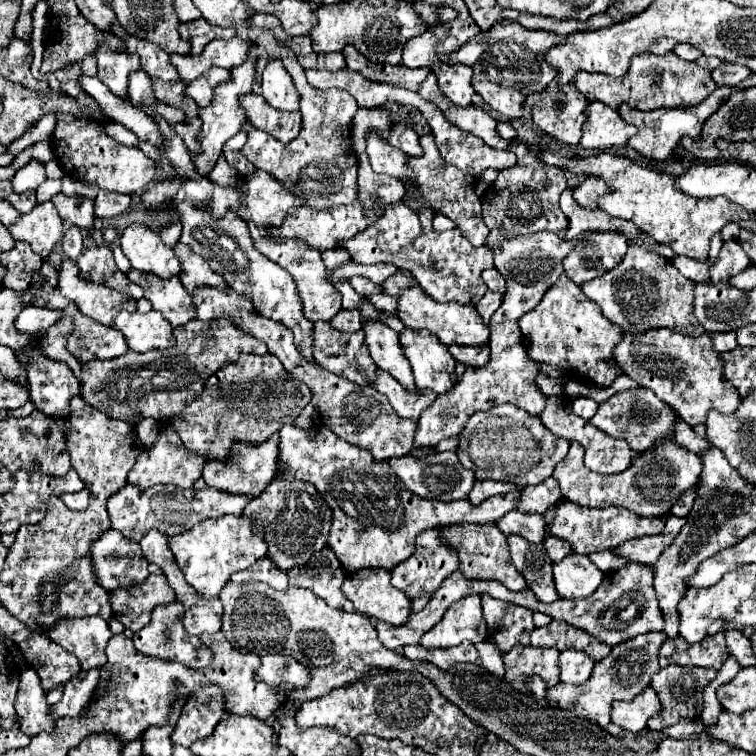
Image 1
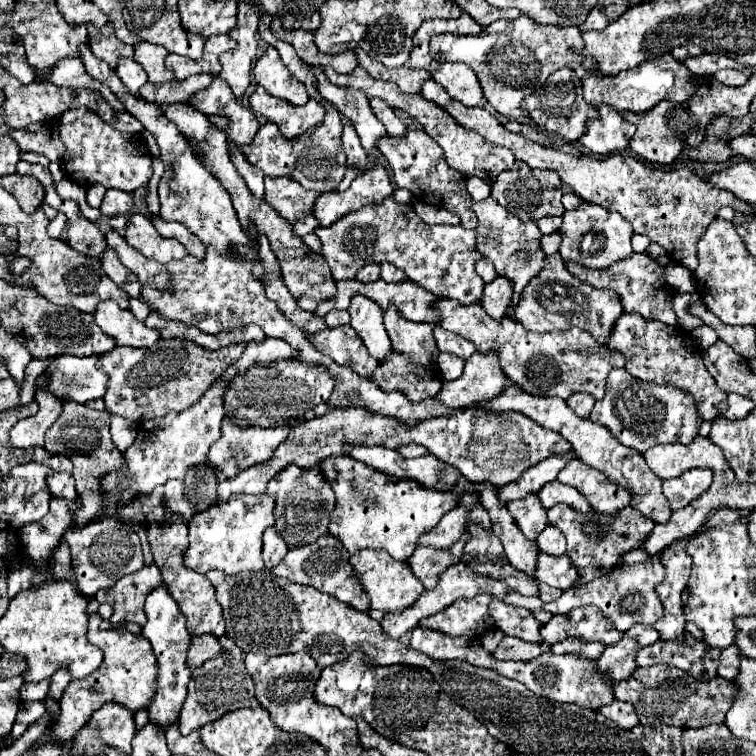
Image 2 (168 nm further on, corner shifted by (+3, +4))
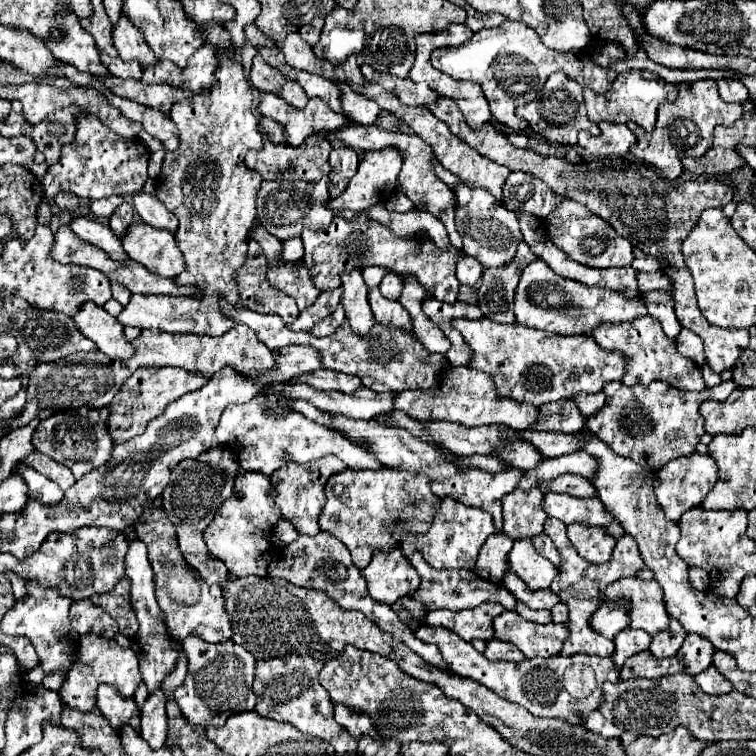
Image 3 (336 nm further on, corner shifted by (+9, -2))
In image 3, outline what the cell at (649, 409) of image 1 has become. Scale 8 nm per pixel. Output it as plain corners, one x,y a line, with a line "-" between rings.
613,381
603,387
603,393
607,395
605,407
601,407
597,415
591,415
585,427
605,441
617,455
633,459
647,471
657,471
671,459
695,453
699,437
705,433
699,415
699,405
707,399
705,391
689,393
663,381
631,387

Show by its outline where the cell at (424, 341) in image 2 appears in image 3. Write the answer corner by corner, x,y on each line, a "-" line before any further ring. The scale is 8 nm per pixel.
373,289
373,291
369,291
369,305
373,309
373,315
375,315
377,323
387,325
387,327
405,329
405,331
413,333
411,319
407,315
405,307
401,307
399,301
389,301
381,295
379,289

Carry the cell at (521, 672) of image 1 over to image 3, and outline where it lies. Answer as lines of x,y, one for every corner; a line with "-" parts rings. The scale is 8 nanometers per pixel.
491,639
487,641
487,649
483,653
487,659
491,661
523,661
525,655
521,655
521,651
517,651
517,647
513,647
511,643
499,641
499,639

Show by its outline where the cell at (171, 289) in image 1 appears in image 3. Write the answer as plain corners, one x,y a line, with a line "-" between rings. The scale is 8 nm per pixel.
77,217
71,221
71,229
83,241
89,241
91,245
103,249
113,261
129,261
129,257
121,247
121,241
117,239
117,235
113,235
113,231
107,225
91,221
87,217

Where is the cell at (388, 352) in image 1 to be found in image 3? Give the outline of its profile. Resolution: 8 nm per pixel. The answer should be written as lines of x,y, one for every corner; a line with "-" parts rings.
349,271
341,275
343,281
343,295
341,305
345,307
345,317
349,321
349,327
359,337
369,337
369,331
375,325
369,299
367,299
367,285
361,277
361,271

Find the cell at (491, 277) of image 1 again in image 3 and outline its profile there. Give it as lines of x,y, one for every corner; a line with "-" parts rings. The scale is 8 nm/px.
461,257
457,263
457,279
463,285
475,285
483,275
483,267
481,263
477,263
477,259
473,257

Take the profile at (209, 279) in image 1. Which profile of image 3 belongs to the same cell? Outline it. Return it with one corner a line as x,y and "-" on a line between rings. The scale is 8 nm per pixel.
141,191
141,193
133,195
133,205
135,205
135,211
139,213
139,217
147,225
157,227
157,229
167,229
169,233
175,235
177,219
165,209
165,205
161,201
157,201
157,197
147,195
147,193

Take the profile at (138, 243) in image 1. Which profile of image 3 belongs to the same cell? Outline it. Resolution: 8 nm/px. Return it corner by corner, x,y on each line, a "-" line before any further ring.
133,223
129,225
129,231
125,231
121,243
133,261
145,265
157,275
177,277
185,269
175,237
165,229
155,229
147,223

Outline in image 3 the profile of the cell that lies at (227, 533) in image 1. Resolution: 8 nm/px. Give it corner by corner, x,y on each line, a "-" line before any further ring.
249,471
235,481
237,485
233,495
219,507
213,521
205,529
205,545
213,559
219,559
227,565
231,575
265,577
271,559
271,535
275,523
281,519
281,511
275,505
275,491
269,483
269,477
263,473

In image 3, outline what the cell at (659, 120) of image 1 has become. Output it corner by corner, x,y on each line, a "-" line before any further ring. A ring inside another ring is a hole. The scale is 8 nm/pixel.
703,79
695,83
681,83
679,85
679,97
675,103
663,103
657,111
657,123
655,129
649,133
636,123
628,122
629,127
637,143
631,147
631,155
637,159
649,163
655,167
663,177
675,179
681,175
683,157
701,157
713,143
713,129
717,125
733,125
741,117
741,105
739,103
725,103
719,93
713,79
-
641,141
647,145
641,147

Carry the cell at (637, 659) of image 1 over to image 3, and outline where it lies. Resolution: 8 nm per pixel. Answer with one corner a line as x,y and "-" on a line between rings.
625,627
621,633
617,633
617,637
613,639
615,643
615,651
611,655
613,663
617,663
617,669
623,667
625,659
629,659
631,655
639,653
639,651
645,651
649,649
649,643
651,643
651,635
641,631
641,629
631,629
631,627

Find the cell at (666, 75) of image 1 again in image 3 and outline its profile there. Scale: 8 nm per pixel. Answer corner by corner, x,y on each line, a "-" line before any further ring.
625,71
625,73
619,73
615,77
615,81
611,83
611,89
605,95
597,95
597,93
585,89
583,99
585,99
585,107
587,107
587,117
593,123
633,121
633,123
641,125
643,129
653,131
657,107
659,107
659,103
663,103
667,99
667,91
665,91
665,83
651,71

